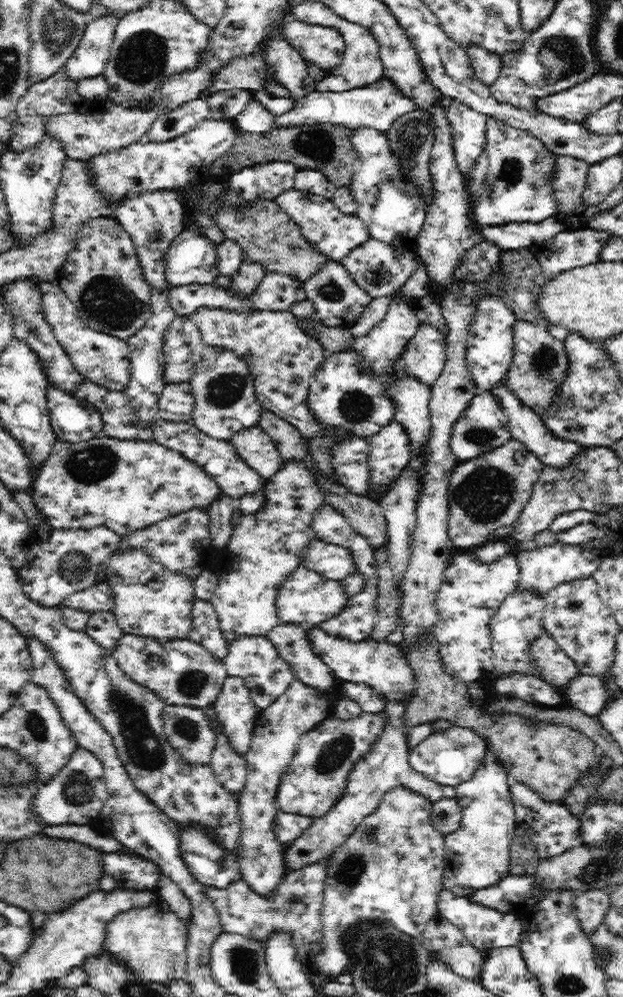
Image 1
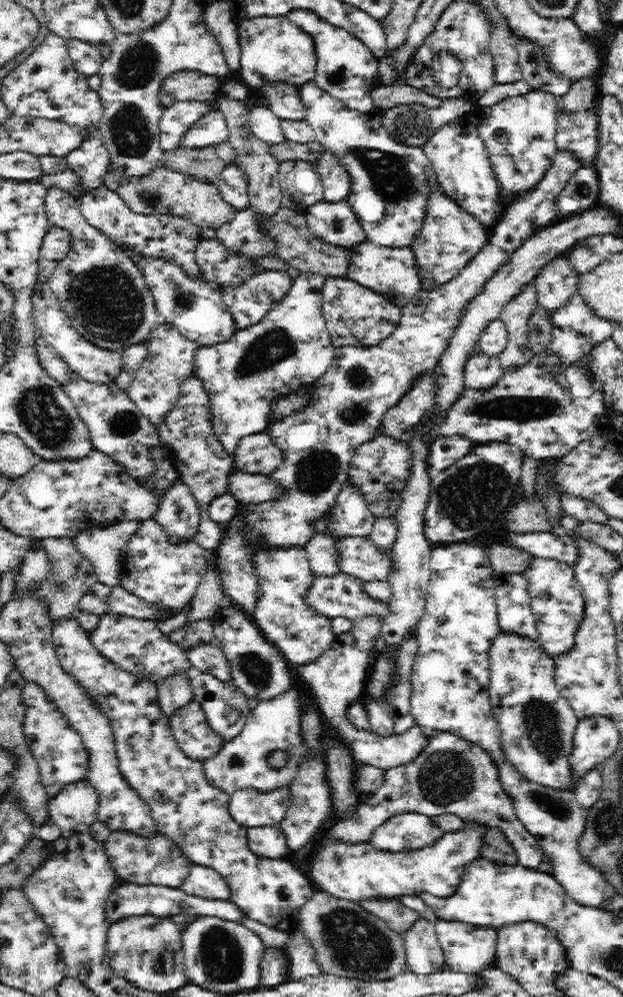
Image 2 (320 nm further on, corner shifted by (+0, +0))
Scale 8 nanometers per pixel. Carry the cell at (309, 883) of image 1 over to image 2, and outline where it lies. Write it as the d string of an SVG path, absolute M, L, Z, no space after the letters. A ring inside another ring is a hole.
M435 732L430 734L429 745L408 764L389 768L385 782L364 801L354 814L334 823L328 836L335 842L351 845L368 842L375 829L396 814L417 811L430 817L457 814L463 822L482 822L488 828L504 832L508 843L514 847L520 866L536 869L544 858L538 838L526 831L513 808L513 799L501 785L500 770L493 755L480 746L456 734Z

